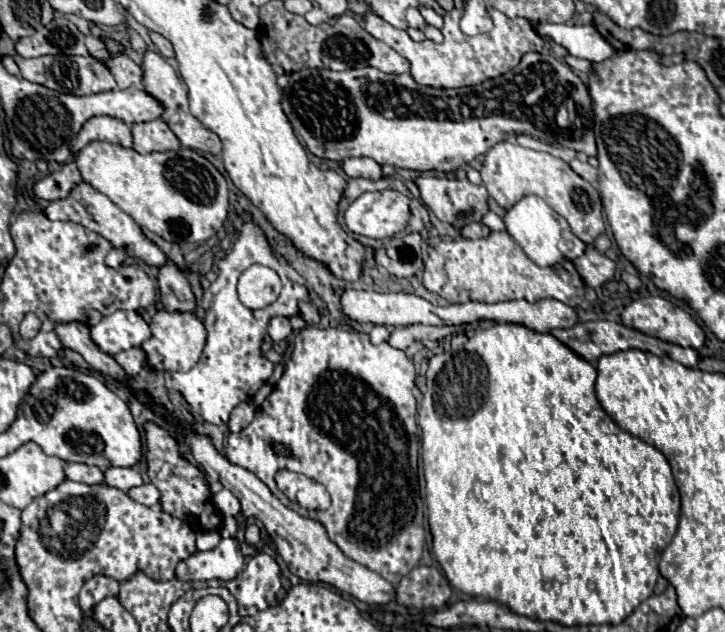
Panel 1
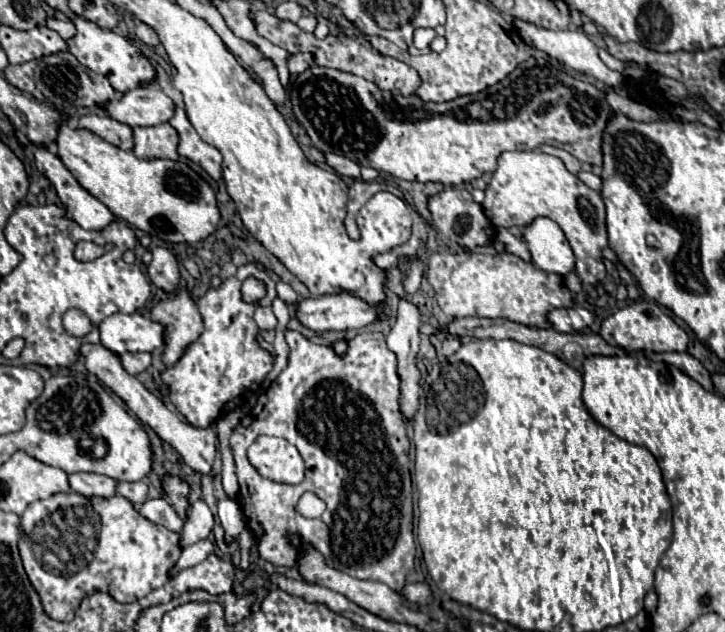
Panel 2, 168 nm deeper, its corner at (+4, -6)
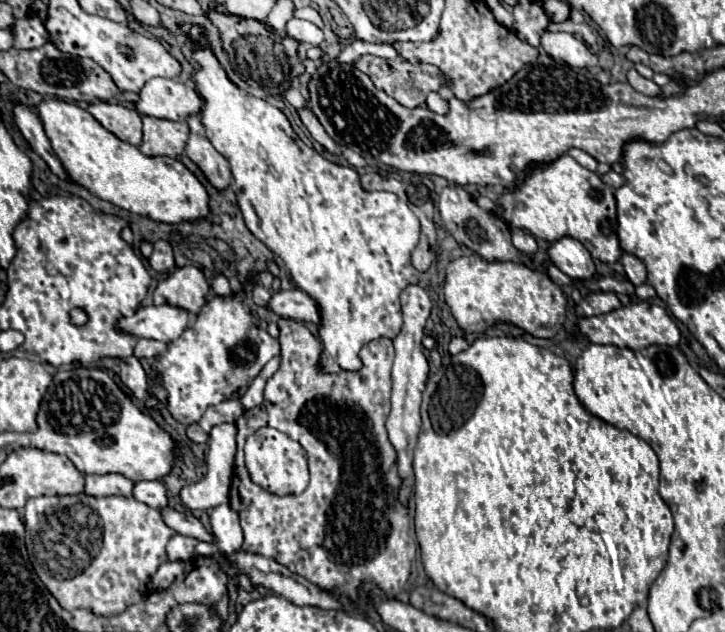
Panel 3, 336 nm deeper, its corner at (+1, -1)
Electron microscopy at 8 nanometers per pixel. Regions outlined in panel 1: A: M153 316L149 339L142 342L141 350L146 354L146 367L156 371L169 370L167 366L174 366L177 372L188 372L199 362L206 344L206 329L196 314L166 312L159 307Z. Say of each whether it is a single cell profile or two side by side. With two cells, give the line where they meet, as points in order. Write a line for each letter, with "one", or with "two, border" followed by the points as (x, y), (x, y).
A: one

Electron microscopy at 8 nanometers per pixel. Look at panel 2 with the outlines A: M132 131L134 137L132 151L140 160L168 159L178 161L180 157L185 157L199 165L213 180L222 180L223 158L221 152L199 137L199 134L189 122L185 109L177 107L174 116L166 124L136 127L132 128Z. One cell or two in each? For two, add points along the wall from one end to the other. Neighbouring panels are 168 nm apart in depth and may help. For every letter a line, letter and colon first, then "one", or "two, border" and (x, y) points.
A: two, border (168, 123), (178, 133), (177, 153), (180, 156)

